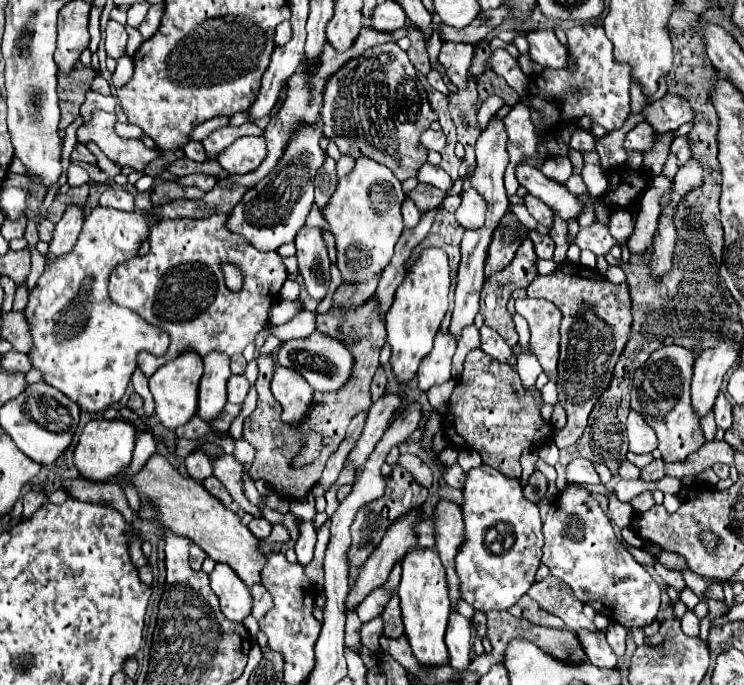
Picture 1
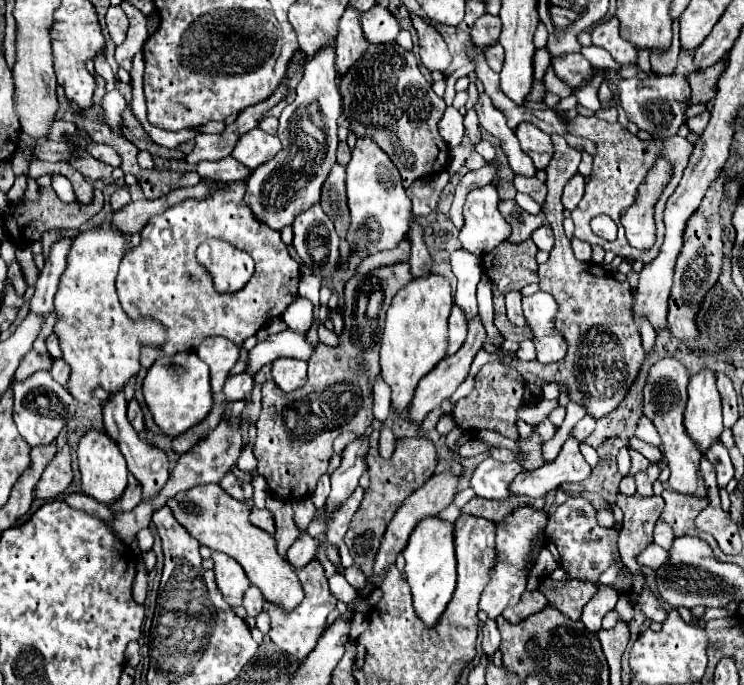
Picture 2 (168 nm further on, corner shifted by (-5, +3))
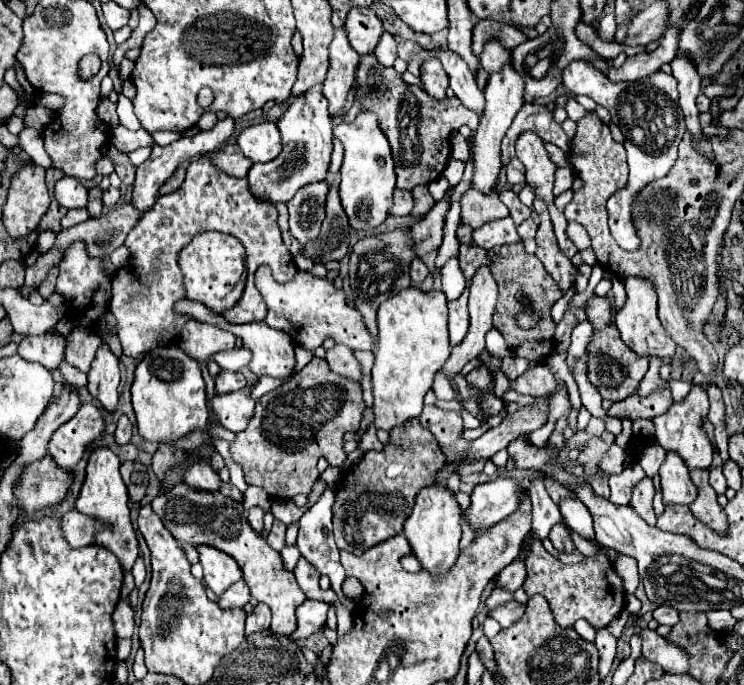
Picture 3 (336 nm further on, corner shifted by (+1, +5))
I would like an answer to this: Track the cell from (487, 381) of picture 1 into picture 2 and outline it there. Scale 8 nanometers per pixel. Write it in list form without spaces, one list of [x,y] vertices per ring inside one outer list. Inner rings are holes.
[[[486,363],[478,375],[476,375],[476,385],[472,389],[472,393],[464,399],[460,399],[452,411],[452,417],[456,421],[456,425],[462,431],[474,433],[474,431],[482,431],[482,429],[490,429],[490,431],[498,431],[504,437],[510,439],[518,439],[518,409],[524,409],[524,391],[526,391],[526,381],[524,377],[502,363]]]

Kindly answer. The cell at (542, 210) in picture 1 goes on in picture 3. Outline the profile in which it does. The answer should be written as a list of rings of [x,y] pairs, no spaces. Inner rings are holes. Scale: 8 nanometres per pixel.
[[[514,157],[506,163],[506,177],[508,177],[508,183],[522,183],[524,181],[524,169],[522,169],[522,163]]]

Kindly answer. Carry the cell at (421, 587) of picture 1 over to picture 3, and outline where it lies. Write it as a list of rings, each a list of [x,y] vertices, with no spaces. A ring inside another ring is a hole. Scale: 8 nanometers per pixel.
[[[442,483],[422,487],[416,495],[416,505],[412,509],[412,515],[406,519],[404,525],[404,535],[412,545],[414,555],[420,559],[422,567],[428,569],[436,579],[448,571],[454,561],[458,559],[458,541],[462,535],[460,529],[460,517],[462,509],[456,501],[456,495]]]

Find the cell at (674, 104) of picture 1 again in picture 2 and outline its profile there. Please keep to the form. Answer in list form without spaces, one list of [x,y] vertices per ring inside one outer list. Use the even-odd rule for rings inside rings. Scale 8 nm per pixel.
[[[724,59],[712,67],[706,67],[702,71],[690,71],[686,75],[686,81],[690,83],[690,99],[688,99],[688,105],[706,105],[712,97],[714,97],[714,85],[716,85],[716,79],[722,71],[722,65],[724,65]],[[716,73],[716,77],[714,77]]]

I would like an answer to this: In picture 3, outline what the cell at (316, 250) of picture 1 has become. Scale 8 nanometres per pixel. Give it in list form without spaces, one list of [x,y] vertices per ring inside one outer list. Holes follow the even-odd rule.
[[[326,181],[308,183],[300,187],[296,195],[286,203],[290,213],[290,233],[302,245],[308,245],[320,233],[328,189],[330,187]]]

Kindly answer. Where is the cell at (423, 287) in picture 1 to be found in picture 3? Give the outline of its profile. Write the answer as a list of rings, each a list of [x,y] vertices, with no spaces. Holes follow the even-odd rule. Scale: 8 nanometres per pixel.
[[[416,287],[404,289],[402,293],[390,297],[378,307],[378,349],[376,363],[372,367],[372,393],[374,393],[374,427],[382,431],[392,431],[410,419],[418,419],[424,407],[424,395],[432,387],[436,371],[440,371],[450,355],[448,343],[448,309],[442,291],[422,293]]]

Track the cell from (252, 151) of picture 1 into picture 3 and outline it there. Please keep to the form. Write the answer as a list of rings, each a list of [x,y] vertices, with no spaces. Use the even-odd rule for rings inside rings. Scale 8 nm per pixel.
[[[270,121],[246,127],[238,135],[238,145],[240,145],[242,153],[254,163],[272,161],[282,151],[280,131],[278,131],[276,123],[270,123]]]

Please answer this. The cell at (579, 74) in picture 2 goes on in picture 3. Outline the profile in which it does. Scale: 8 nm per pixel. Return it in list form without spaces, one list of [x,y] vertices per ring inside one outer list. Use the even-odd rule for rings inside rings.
[[[572,61],[564,73],[564,85],[574,95],[586,95],[594,99],[598,105],[606,107],[612,115],[612,123],[620,127],[624,133],[624,149],[628,155],[630,165],[630,179],[628,187],[620,189],[610,197],[608,201],[608,223],[612,237],[618,241],[618,245],[626,251],[638,249],[640,241],[634,231],[634,223],[630,217],[630,205],[634,203],[634,197],[646,187],[650,181],[664,177],[676,157],[678,157],[678,145],[686,133],[686,125],[682,125],[682,111],[678,109],[678,89],[672,75],[664,71],[656,71],[644,79],[630,81],[630,83],[612,83],[602,71],[594,69],[586,61]]]

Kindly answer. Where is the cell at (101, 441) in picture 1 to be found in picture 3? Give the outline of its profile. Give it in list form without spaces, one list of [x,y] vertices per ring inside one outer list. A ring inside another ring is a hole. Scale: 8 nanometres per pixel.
[[[100,447],[96,449],[92,455],[90,455],[90,461],[88,461],[88,467],[86,467],[86,481],[82,485],[82,491],[80,491],[80,497],[76,501],[76,509],[88,517],[94,517],[98,521],[102,521],[108,529],[104,531],[98,531],[94,535],[94,543],[112,551],[122,569],[124,571],[130,571],[136,557],[138,557],[138,541],[136,541],[136,535],[134,535],[134,529],[132,529],[132,521],[130,521],[130,497],[128,497],[128,491],[126,491],[126,485],[120,477],[120,461],[118,457],[106,449],[106,447]]]

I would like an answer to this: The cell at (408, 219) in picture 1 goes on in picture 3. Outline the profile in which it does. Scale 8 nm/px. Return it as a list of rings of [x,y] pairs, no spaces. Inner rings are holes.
[[[414,259],[412,265],[410,265],[410,275],[412,275],[412,281],[414,285],[418,285],[420,281],[424,281],[428,277],[428,267],[422,263],[422,259]]]

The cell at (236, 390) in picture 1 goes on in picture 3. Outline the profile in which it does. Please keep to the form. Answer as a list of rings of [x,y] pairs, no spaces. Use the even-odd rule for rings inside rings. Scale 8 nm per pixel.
[[[220,371],[216,377],[216,393],[232,393],[238,389],[244,389],[248,383],[240,371]]]

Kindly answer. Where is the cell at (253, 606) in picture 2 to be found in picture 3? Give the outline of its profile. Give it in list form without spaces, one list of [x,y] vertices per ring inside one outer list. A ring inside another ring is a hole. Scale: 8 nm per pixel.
[[[238,581],[232,587],[228,587],[222,595],[218,595],[218,605],[222,609],[230,609],[230,607],[244,607],[250,601],[250,589],[246,585],[246,581]]]

